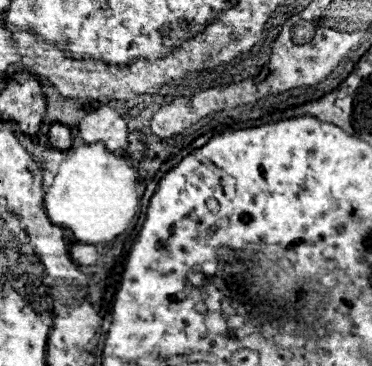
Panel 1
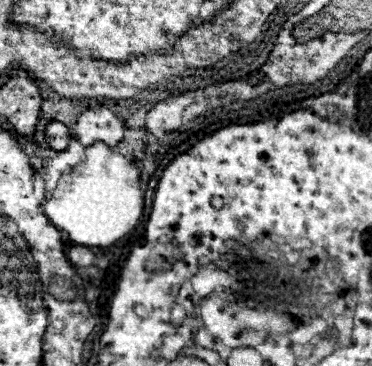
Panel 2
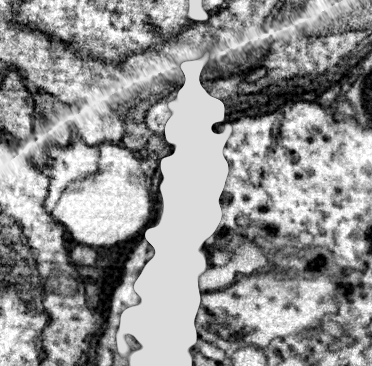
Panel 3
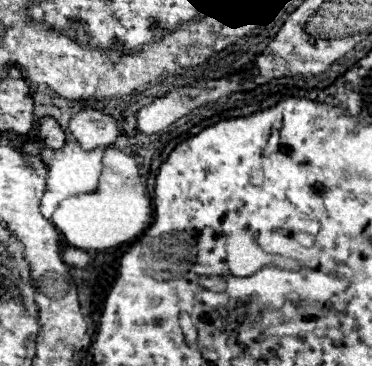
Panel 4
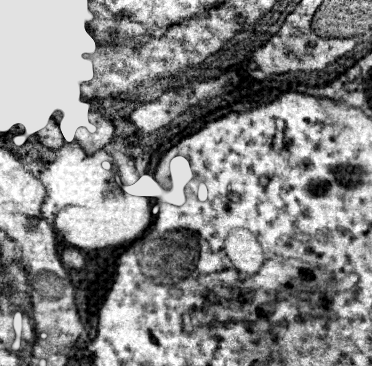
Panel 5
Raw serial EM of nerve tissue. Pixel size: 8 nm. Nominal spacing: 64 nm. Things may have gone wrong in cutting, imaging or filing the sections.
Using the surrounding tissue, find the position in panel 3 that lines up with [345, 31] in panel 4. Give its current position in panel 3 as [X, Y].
[349, 28]

